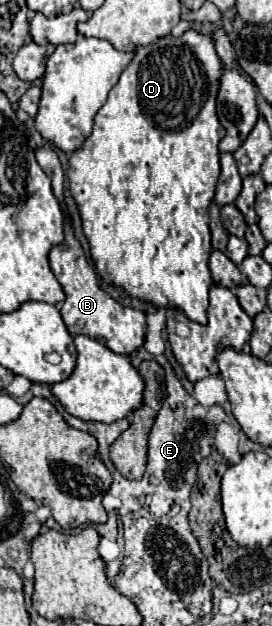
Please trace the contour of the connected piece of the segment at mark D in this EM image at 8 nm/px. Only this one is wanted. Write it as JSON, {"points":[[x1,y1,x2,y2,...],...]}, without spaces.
{"points":[[194,30,184,32,180,38,174,38,172,34,156,40,154,44,142,48,138,46,134,52,134,60,130,66,120,74,118,84,110,90,108,100,104,106,98,110,94,118,94,130,86,138,84,146,76,150,70,156,70,168,68,168,68,180,70,180,70,192,72,198,78,206,80,218,82,218,82,232,88,238,90,244,90,256,94,260,94,266,100,274,100,278,106,284,114,284,116,288,122,288,128,296,150,302,158,308,174,308,186,314,192,322,206,324,206,310,208,310,208,290,212,286,212,274,208,268,208,256,212,252,211,232,209,228,210,218,208,208,214,198,216,182,220,176,220,152,218,144,224,138,224,128,220,126,216,118,216,90,218,90,218,80,220,80,220,70,222,70,222,60,214,50,214,44,208,36,198,34]]}

